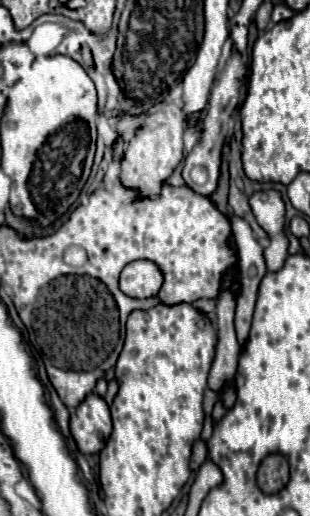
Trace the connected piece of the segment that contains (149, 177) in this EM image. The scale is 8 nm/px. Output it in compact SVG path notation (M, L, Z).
M164 105L160 111L150 113L144 123L136 129L136 135L126 147L124 161L120 163L122 175L120 181L126 187L134 187L140 191L140 195L156 197L160 193L160 187L164 179L172 175L176 165L182 161L182 133L186 129L184 113L178 105Z

